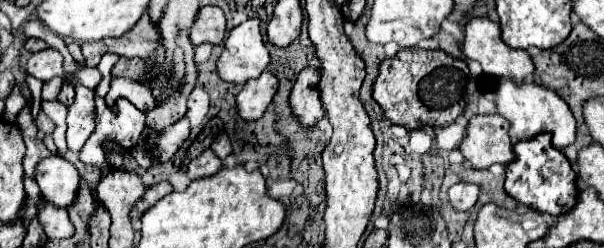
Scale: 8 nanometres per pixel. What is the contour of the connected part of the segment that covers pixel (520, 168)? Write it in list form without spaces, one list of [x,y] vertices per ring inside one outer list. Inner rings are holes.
[[[548,134],[534,136],[532,140],[524,140],[514,146],[516,158],[506,166],[506,192],[518,200],[520,204],[550,214],[560,216],[576,206],[578,190],[576,190],[576,172],[572,170],[564,152],[556,150],[550,142]]]

